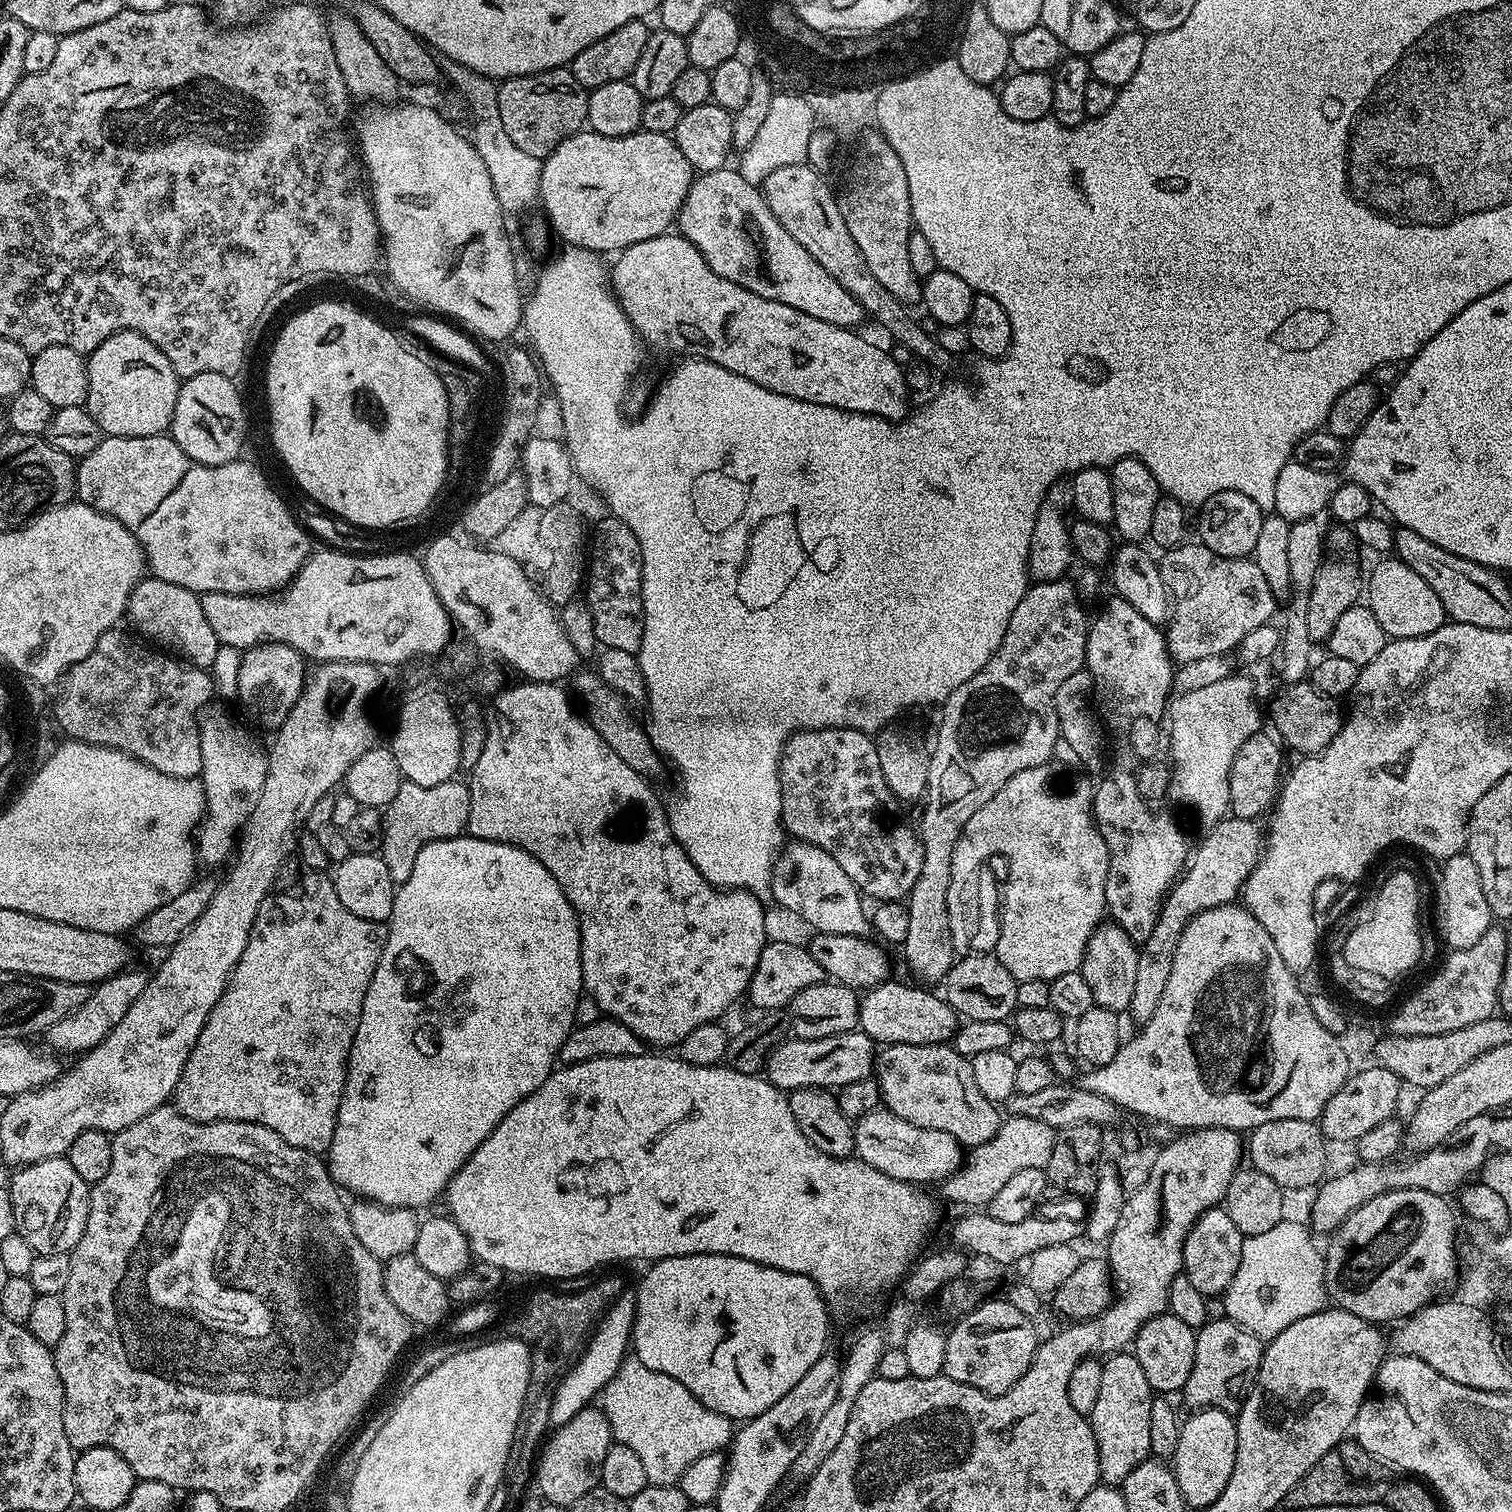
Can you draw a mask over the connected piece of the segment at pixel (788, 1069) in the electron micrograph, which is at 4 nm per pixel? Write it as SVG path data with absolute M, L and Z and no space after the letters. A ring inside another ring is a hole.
M859 1030L817 1040L788 1038L777 1044L776 1049L768 1055L766 1079L781 1090L795 1090L801 1086L839 1090L850 1082L869 1079L873 1075L877 1055L877 1045L866 1033Z

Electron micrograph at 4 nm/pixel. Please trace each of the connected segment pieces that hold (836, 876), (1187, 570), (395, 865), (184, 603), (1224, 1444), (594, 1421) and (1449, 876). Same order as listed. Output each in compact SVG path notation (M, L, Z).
M792 842L779 853L772 874L770 889L777 902L788 912L801 916L816 932L843 936L868 936L870 916L864 912L865 901L856 883L822 850L813 844Z
M1185 542L1178 548L1167 549L1159 557L1162 582L1168 588L1170 597L1170 619L1166 624L1168 654L1177 665L1192 664L1195 660L1208 660L1223 652L1236 650L1252 630L1269 623L1276 612L1276 596L1268 576L1255 564L1255 559L1235 560L1214 554L1204 544Z
M453 778L446 782L438 782L438 786L418 786L417 784L409 784L407 782L401 783L398 794L394 794L394 798L389 802L387 808L383 809L382 815L384 817L384 846L382 855L386 862L386 870L390 870L390 878L393 884L399 886L406 882L406 878L410 878L411 872L414 870L414 861L418 859L419 852L422 851L422 846L426 846L430 842L438 842L439 840L449 840L455 836L461 835L468 827L468 815L470 814L470 790L468 784L462 782L459 784L459 779Z
M144 578L130 594L127 615L130 620L132 616L133 622L136 623L135 631L141 637L149 636L144 638L151 641L153 645L183 658L195 668L211 669L221 643L214 634L214 630L210 630L202 614L200 596L197 593L174 582Z
M1217 1408L1196 1410L1191 1415L1178 1428L1180 1437L1176 1440L1174 1471L1185 1505L1189 1509L1203 1510L1222 1494L1234 1471L1236 1420Z
M594 1407L581 1409L568 1422L559 1425L547 1437L539 1453L534 1468L534 1484L540 1487L539 1495L549 1504L570 1506L575 1500L582 1498L582 1494L600 1484L602 1462L606 1462L606 1450L612 1448L614 1441L603 1411Z
M1467 854L1451 856L1443 861L1442 867L1440 885L1436 888L1436 924L1449 949L1469 948L1494 924L1486 894L1482 894L1482 877L1478 875L1478 866L1474 866Z

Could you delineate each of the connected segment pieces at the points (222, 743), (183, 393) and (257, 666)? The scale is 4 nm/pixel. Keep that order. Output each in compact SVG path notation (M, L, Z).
M210 702L200 711L198 730L202 742L202 770L199 779L204 785L203 807L206 811L194 833L196 854L201 865L220 864L228 855L233 855L234 841L241 835L248 823L254 806L258 806L258 798L262 794L262 786L266 786L266 770L268 769L268 752L217 702Z
M194 374L187 377L181 383L180 393L178 394L178 402L174 406L174 414L172 415L172 427L170 429L170 435L180 449L184 451L191 460L196 460L200 464L231 464L233 460L237 459L241 455L240 447L244 444L244 400L240 397L240 392L235 388L233 377L223 376L222 374Z
M256 644L241 655L235 699L260 728L279 730L304 692L306 657L285 644Z

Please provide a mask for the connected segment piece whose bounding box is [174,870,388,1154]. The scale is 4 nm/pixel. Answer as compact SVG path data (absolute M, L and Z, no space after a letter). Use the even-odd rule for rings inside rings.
M305 871L300 885L289 896L270 894L262 902L258 914L252 923L252 933L246 942L246 950L238 958L236 969L224 987L222 998L210 1010L203 1030L198 1034L194 1046L188 1055L186 1066L180 1075L180 1081L174 1093L174 1107L186 1118L199 1124L209 1124L215 1120L237 1120L261 1124L274 1134L278 1134L290 1146L298 1146L307 1152L327 1153L334 1138L334 1126L338 1118L338 1106L342 1102L344 1083L348 1077L348 1055L354 1042L354 1034L358 1030L358 1018L362 1018L362 1002L366 998L366 990L370 990L370 978L374 978L374 970L378 970L378 962L382 958L382 950L386 946L388 929L384 924L370 922L366 918L358 918L358 914L350 914L346 906L338 899L338 890L334 886L332 876L323 871Z

